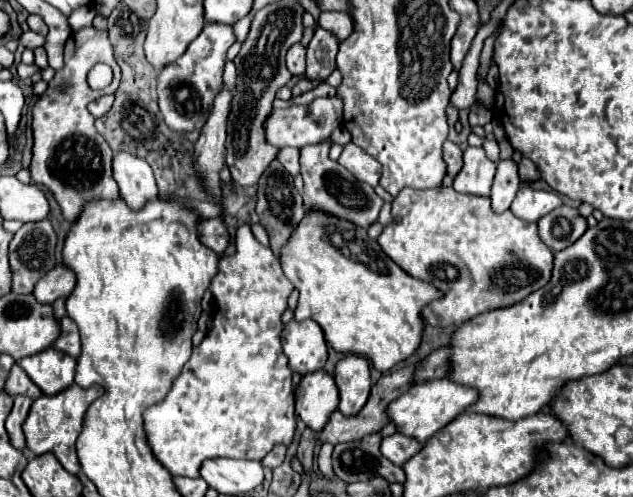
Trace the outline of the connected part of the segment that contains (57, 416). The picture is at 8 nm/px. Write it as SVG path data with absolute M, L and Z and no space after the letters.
M73 384L55 396L39 396L31 406L27 420L23 422L23 434L25 434L27 450L31 450L37 456L45 454L45 452L53 452L67 472L77 474L79 472L79 460L77 460L77 452L75 452L75 442L81 434L83 418L85 418L89 404L93 400L97 400L101 394L103 394L103 388L99 388L99 386L81 388L81 386Z

